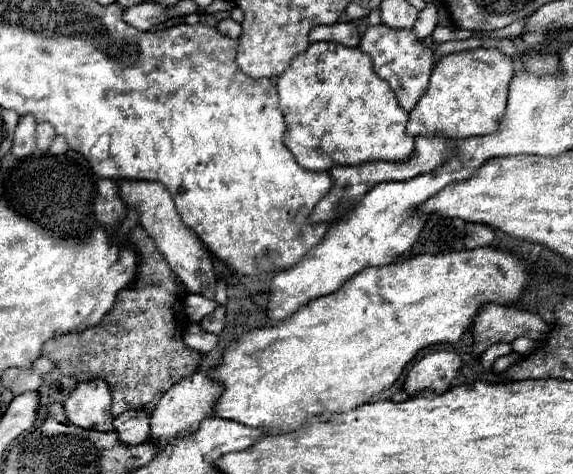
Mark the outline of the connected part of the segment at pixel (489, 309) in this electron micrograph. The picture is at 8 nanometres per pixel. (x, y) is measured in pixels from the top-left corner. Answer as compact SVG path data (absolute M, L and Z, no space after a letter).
M485 304L479 314L471 322L471 332L473 332L473 356L481 356L491 344L497 342L513 342L519 336L529 336L531 340L541 340L549 332L549 324L545 324L537 314L525 312L517 306L501 306L501 304Z

